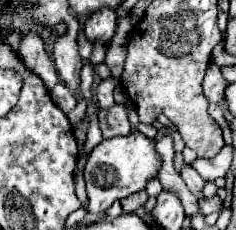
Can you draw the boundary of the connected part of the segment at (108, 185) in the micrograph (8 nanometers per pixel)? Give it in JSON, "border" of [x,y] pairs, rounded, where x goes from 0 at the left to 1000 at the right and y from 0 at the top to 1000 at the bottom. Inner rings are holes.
{"border":[[[593,570],[432,613],[381,674],[356,778],[364,778],[364,830],[373,830],[373,917],[381,926],[441,926],[475,874],[525,865],[542,848],[568,848],[619,813],[619,796],[653,770],[669,770],[678,743],[678,674],[661,674],[661,613],[610,596]]]}

